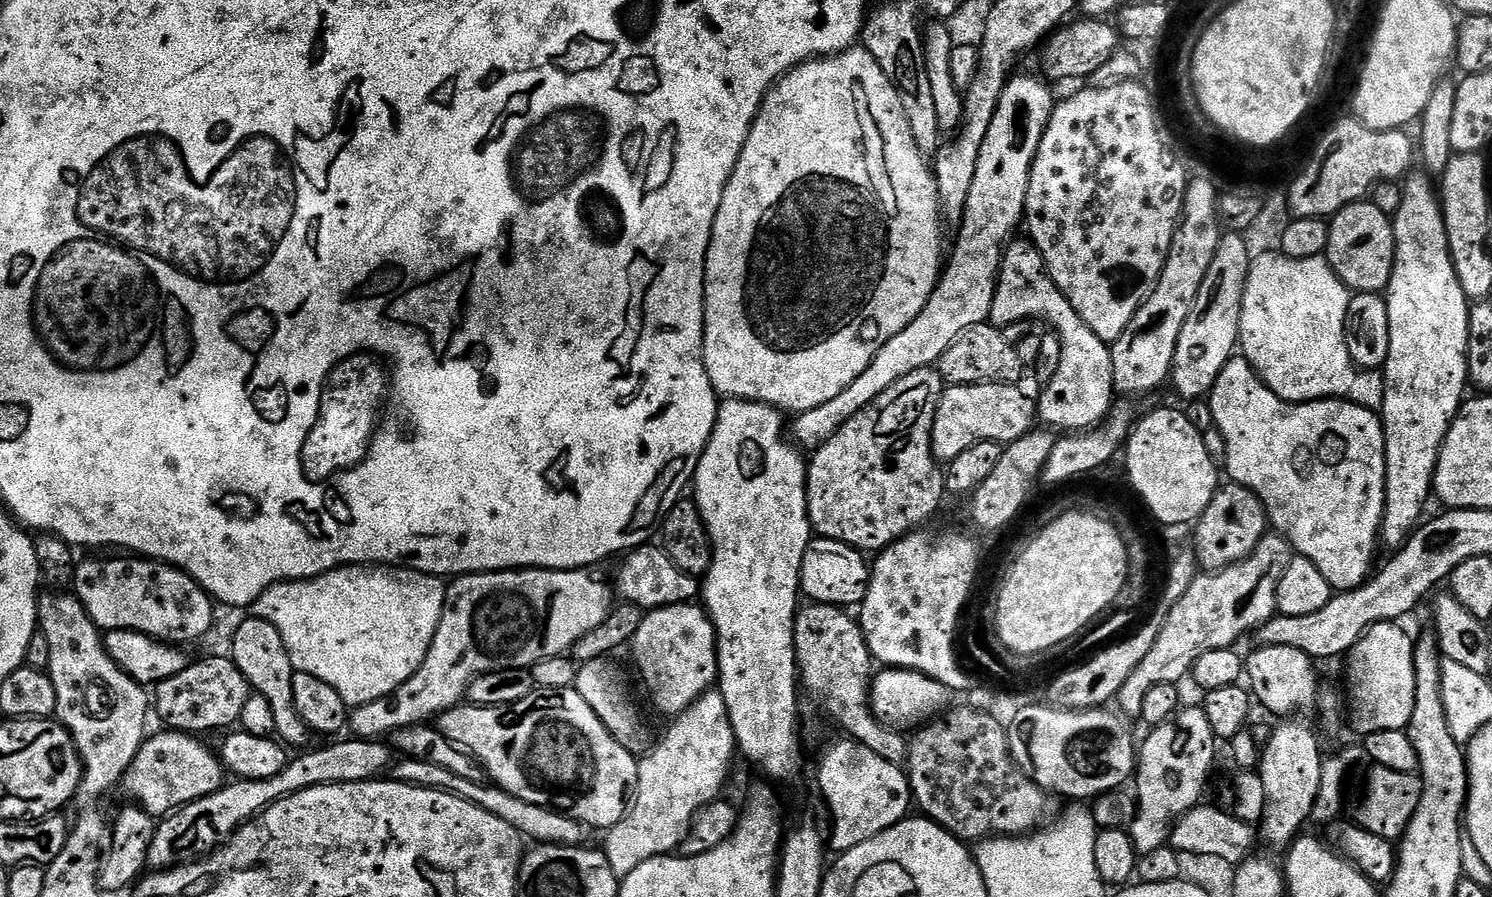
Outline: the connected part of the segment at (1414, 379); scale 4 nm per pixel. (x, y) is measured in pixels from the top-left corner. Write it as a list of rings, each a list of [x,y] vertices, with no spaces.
[[[1427,175],[1414,176],[1407,181],[1409,184],[1405,183],[1403,185],[1404,197],[1402,198],[1402,206],[1398,206],[1396,215],[1391,217],[1394,242],[1396,243],[1396,257],[1394,258],[1394,270],[1390,274],[1390,282],[1386,289],[1388,317],[1390,318],[1390,350],[1382,369],[1384,401],[1378,410],[1378,415],[1384,425],[1384,457],[1386,458],[1386,490],[1384,491],[1384,517],[1380,520],[1380,540],[1383,547],[1385,544],[1386,547],[1392,548],[1391,550],[1399,550],[1404,547],[1404,543],[1416,531],[1422,517],[1425,515],[1425,513],[1423,514],[1424,503],[1427,502],[1428,496],[1430,500],[1430,497],[1433,495],[1432,479],[1436,473],[1436,463],[1440,457],[1444,439],[1454,422],[1454,418],[1460,412],[1460,405],[1466,396],[1464,387],[1469,387],[1470,384],[1468,379],[1468,313],[1470,311],[1470,297],[1464,293],[1462,282],[1458,282],[1458,274],[1454,270],[1454,262],[1452,261],[1450,246],[1448,245],[1448,235],[1446,234],[1444,210],[1438,199],[1437,189]]]

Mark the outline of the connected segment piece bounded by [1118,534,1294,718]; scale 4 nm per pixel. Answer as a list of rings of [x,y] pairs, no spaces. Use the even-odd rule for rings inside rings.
[[[1266,534],[1245,560],[1223,568],[1221,572],[1197,575],[1190,590],[1178,598],[1176,605],[1164,617],[1158,638],[1154,646],[1150,646],[1150,654],[1146,654],[1146,658],[1138,662],[1134,674],[1126,678],[1118,697],[1119,711],[1125,717],[1139,718],[1142,701],[1151,687],[1179,685],[1180,679],[1191,673],[1202,654],[1219,648],[1232,648],[1235,640],[1242,639],[1247,632],[1248,635],[1255,633],[1269,618],[1277,615],[1278,582],[1282,582],[1282,574],[1286,574],[1286,566],[1290,566],[1293,555],[1291,544],[1283,536]]]

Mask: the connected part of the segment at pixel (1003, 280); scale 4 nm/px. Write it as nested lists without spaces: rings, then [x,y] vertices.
[[[1015,239],[1005,248],[994,305],[991,306],[988,320],[1002,330],[1012,323],[1027,321],[1034,316],[1044,320],[1056,331],[1060,339],[1060,361],[1040,400],[1038,396],[1038,416],[1041,421],[1044,419],[1049,424],[1049,429],[1064,428],[1060,430],[1068,434],[1079,434],[1103,424],[1114,406],[1111,347],[1107,341],[1098,338],[1090,326],[1086,326],[1074,306],[1070,306],[1069,300],[1049,278],[1035,244],[1024,240]]]

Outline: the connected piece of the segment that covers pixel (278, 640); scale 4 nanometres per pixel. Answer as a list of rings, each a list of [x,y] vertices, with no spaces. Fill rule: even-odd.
[[[247,618],[236,628],[232,636],[232,652],[230,658],[238,666],[238,670],[246,681],[247,687],[253,693],[259,694],[270,702],[274,710],[274,722],[276,723],[275,735],[285,745],[304,744],[310,735],[310,729],[304,723],[304,719],[298,714],[296,701],[292,698],[292,677],[294,669],[290,662],[290,654],[282,642],[282,634],[270,626],[270,622]]]

